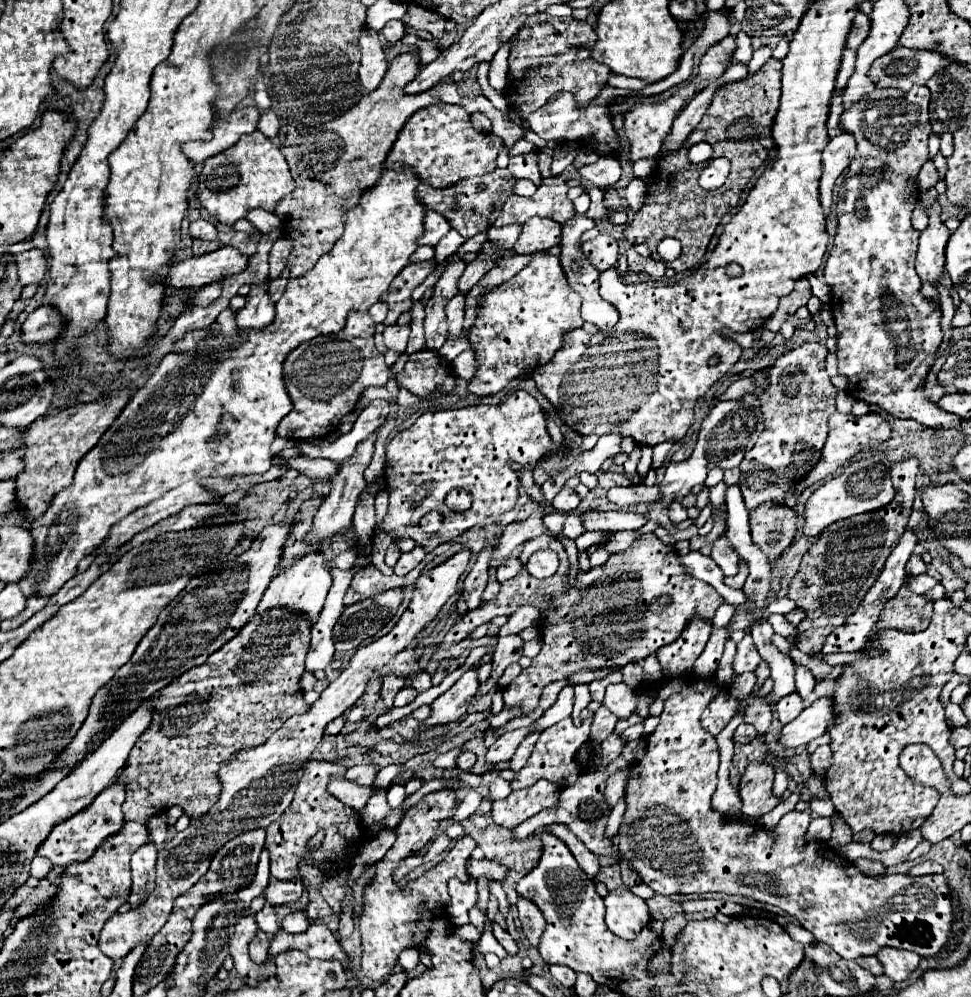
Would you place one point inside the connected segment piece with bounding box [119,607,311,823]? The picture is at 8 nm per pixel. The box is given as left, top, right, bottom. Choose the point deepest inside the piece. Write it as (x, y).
(245, 692)

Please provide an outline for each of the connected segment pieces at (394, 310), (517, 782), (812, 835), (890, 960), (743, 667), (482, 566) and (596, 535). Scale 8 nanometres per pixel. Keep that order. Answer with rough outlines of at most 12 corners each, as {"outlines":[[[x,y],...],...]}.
{"outlines":[[[437,261],[409,263],[391,283],[383,301],[389,313],[383,325],[395,325],[409,311],[411,293]],[[593,713],[545,729],[510,782],[513,791],[543,777],[567,787],[575,753],[589,739]],[[815,817],[805,839],[827,841],[831,819]],[[883,947],[877,959],[885,977],[905,981],[919,965],[913,951]],[[751,635],[737,645],[735,673],[753,671],[761,663]],[[491,543],[479,553],[463,581],[469,611],[483,599]],[[601,531],[583,533],[575,539],[579,553],[599,543]]]}

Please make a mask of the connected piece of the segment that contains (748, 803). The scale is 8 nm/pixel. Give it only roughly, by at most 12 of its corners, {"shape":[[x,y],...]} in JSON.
{"shape":[[751,761],[741,775],[741,811],[757,819],[780,803],[773,767]]}

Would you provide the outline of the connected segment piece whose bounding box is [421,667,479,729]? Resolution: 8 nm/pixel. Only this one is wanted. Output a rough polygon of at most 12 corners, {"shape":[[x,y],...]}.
{"shape":[[477,669],[431,703],[421,729],[459,721],[479,689]]}

